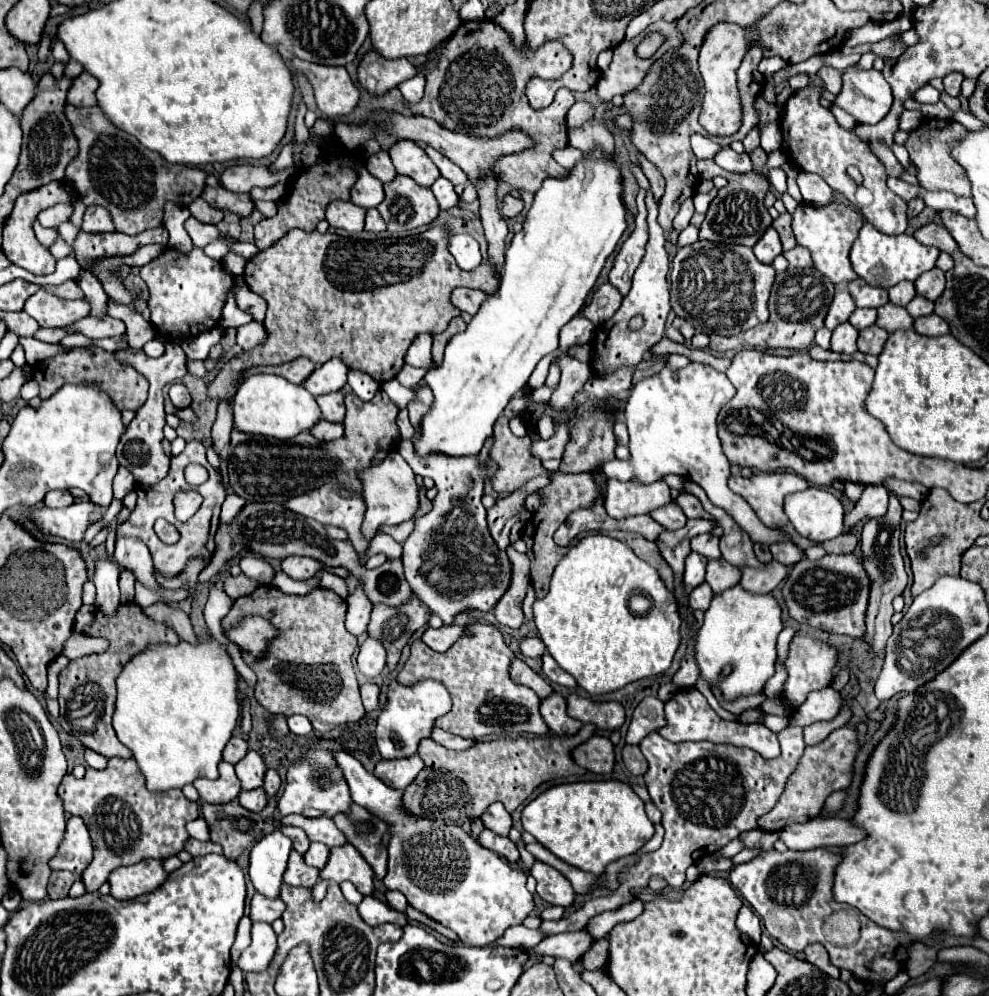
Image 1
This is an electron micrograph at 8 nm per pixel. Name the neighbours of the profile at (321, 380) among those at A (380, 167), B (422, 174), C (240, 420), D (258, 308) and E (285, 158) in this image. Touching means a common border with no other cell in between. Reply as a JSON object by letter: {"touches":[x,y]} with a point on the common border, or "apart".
{"A":"apart","B":"apart","C":{"touches":[307,391]},"D":"apart","E":"apart"}

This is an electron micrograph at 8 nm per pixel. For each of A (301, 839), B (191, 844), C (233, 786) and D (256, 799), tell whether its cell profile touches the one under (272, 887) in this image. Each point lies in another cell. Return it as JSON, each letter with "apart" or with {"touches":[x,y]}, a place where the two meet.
{"A":{"touches":[286,836]},"B":"apart","C":"apart","D":"apart"}

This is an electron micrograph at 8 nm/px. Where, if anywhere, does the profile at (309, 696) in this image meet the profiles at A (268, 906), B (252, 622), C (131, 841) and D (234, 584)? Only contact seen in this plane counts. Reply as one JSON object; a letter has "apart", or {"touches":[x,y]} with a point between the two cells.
{"A":"apart","B":{"touches":[268,641]},"C":"apart","D":{"touches":[247,594]}}

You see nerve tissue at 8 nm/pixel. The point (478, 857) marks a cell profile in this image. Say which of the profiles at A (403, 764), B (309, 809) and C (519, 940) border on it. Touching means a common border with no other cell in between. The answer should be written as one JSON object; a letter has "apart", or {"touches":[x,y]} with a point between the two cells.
{"A":{"touches":[385,783]},"B":{"touches":[343,775]},"C":{"touches":[505,930]}}

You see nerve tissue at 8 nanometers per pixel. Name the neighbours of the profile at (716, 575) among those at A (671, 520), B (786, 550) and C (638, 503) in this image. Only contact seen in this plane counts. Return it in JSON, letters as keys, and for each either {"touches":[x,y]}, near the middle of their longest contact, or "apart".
{"A":"apart","B":"apart","C":"apart"}

